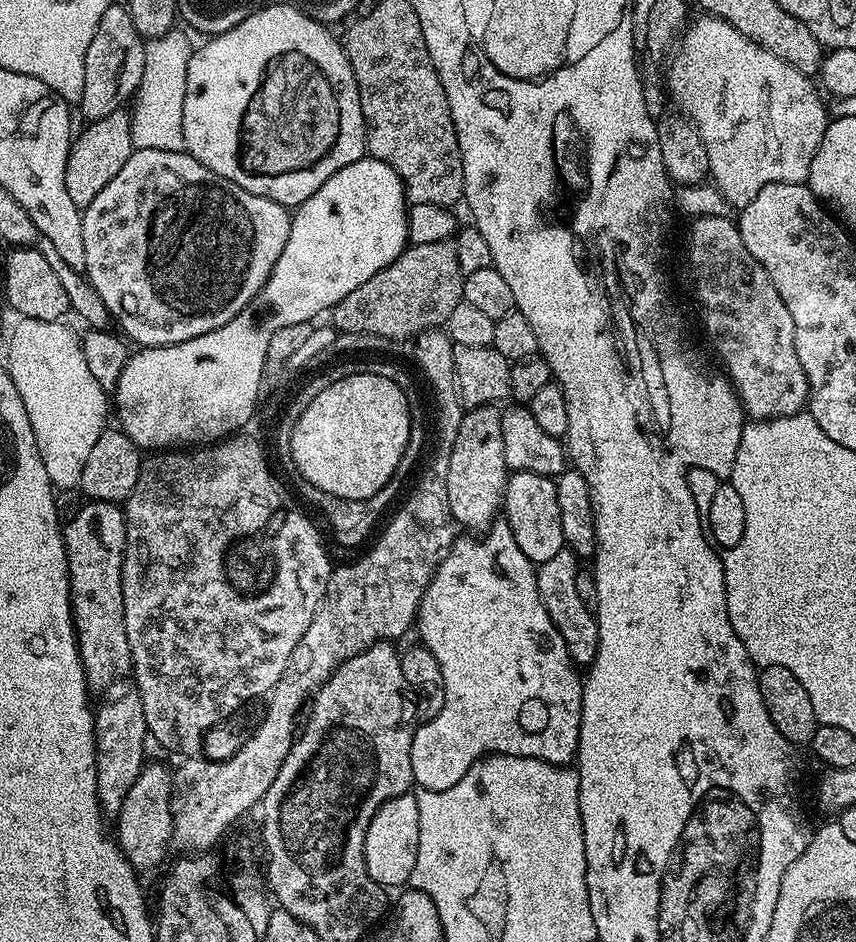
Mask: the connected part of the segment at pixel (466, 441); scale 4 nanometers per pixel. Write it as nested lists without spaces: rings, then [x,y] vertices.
[[[495,404],[467,409],[458,426],[458,434],[447,449],[446,498],[450,498],[453,521],[468,534],[489,532],[502,512],[504,487],[508,485],[510,470],[506,466],[500,413],[501,409]]]

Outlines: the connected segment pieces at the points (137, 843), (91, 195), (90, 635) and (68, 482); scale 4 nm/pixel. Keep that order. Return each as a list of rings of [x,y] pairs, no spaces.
[[[158,762],[145,763],[138,774],[134,786],[130,786],[130,794],[126,794],[126,802],[122,802],[122,810],[118,813],[120,820],[116,824],[115,839],[124,852],[124,857],[138,874],[145,874],[156,868],[170,853],[172,843],[172,781],[171,771],[167,772]]]
[[[121,110],[114,114],[106,114],[106,118],[98,118],[87,125],[84,133],[77,135],[72,141],[72,149],[68,151],[66,162],[66,194],[70,194],[70,202],[74,202],[81,210],[87,208],[98,193],[106,187],[106,182],[126,166],[126,158],[134,151],[130,126],[131,115]]]
[[[110,500],[84,502],[75,517],[63,525],[64,549],[70,578],[70,598],[72,599],[72,624],[76,628],[76,645],[80,651],[80,661],[89,689],[111,689],[115,680],[126,677],[132,670],[130,642],[126,638],[124,603],[122,602],[122,562],[126,542],[126,522],[124,510],[119,503]]]
[[[25,320],[15,321],[12,337],[8,340],[8,361],[6,367],[18,394],[22,394],[22,406],[30,417],[30,426],[34,430],[34,442],[38,442],[38,454],[42,454],[42,466],[46,466],[46,478],[50,478],[53,489],[74,488],[79,485],[82,470],[94,450],[94,442],[104,432],[110,420],[109,393],[98,386],[86,366],[86,354],[80,349],[81,337],[76,336],[72,328],[67,328],[60,320]]]

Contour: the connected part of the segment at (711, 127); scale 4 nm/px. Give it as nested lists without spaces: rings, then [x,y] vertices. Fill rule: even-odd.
[[[707,14],[697,17],[696,21],[693,19],[685,27],[682,39],[667,65],[668,92],[680,103],[679,111],[692,121],[706,146],[711,183],[724,196],[725,202],[736,210],[745,208],[754,194],[758,194],[758,190],[767,184],[805,183],[810,174],[810,162],[818,150],[818,142],[822,142],[822,134],[826,134],[830,123],[830,115],[820,101],[821,93],[817,85],[794,70],[790,62],[782,62],[778,54],[770,54],[770,50],[746,38],[746,34],[742,34],[730,22]]]

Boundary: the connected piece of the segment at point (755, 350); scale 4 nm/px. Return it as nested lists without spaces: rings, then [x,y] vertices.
[[[697,216],[691,221],[688,228],[688,268],[692,271],[692,284],[696,287],[696,304],[700,307],[700,320],[704,323],[704,332],[708,335],[708,340],[712,343],[712,348],[716,351],[716,356],[721,360],[723,371],[732,382],[732,389],[735,390],[740,406],[744,409],[745,417],[749,421],[759,422],[762,420],[773,420],[783,416],[799,416],[805,411],[808,403],[808,383],[806,374],[802,370],[802,362],[798,362],[798,350],[794,350],[794,320],[790,318],[790,310],[786,310],[786,302],[774,290],[766,270],[756,263],[756,259],[746,250],[746,242],[742,242],[742,234],[739,227],[729,218],[710,218],[709,216]]]

